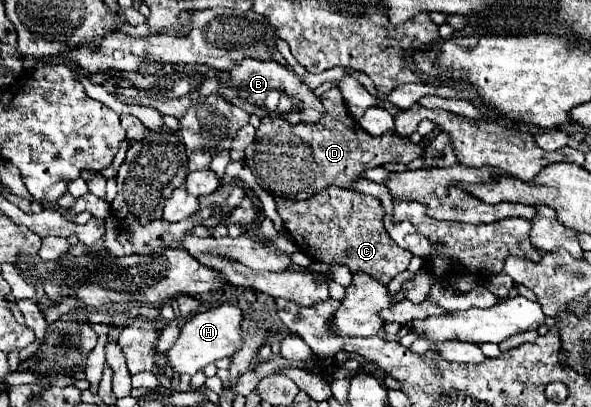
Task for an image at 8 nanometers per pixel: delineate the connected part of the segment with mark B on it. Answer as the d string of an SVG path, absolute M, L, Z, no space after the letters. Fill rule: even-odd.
M245 58L241 62L241 66L235 66L229 72L231 72L231 84L223 86L219 96L229 96L229 100L233 100L233 104L239 104L239 108L245 108L251 114L257 114L261 118L277 114L283 120L291 122L291 124L299 124L299 122L313 122L315 124L325 114L321 98L315 96L315 92L299 76L295 76L289 70L285 70L277 62L271 62L271 60L269 62L261 62L261 60ZM279 96L287 96L295 104L279 106Z

